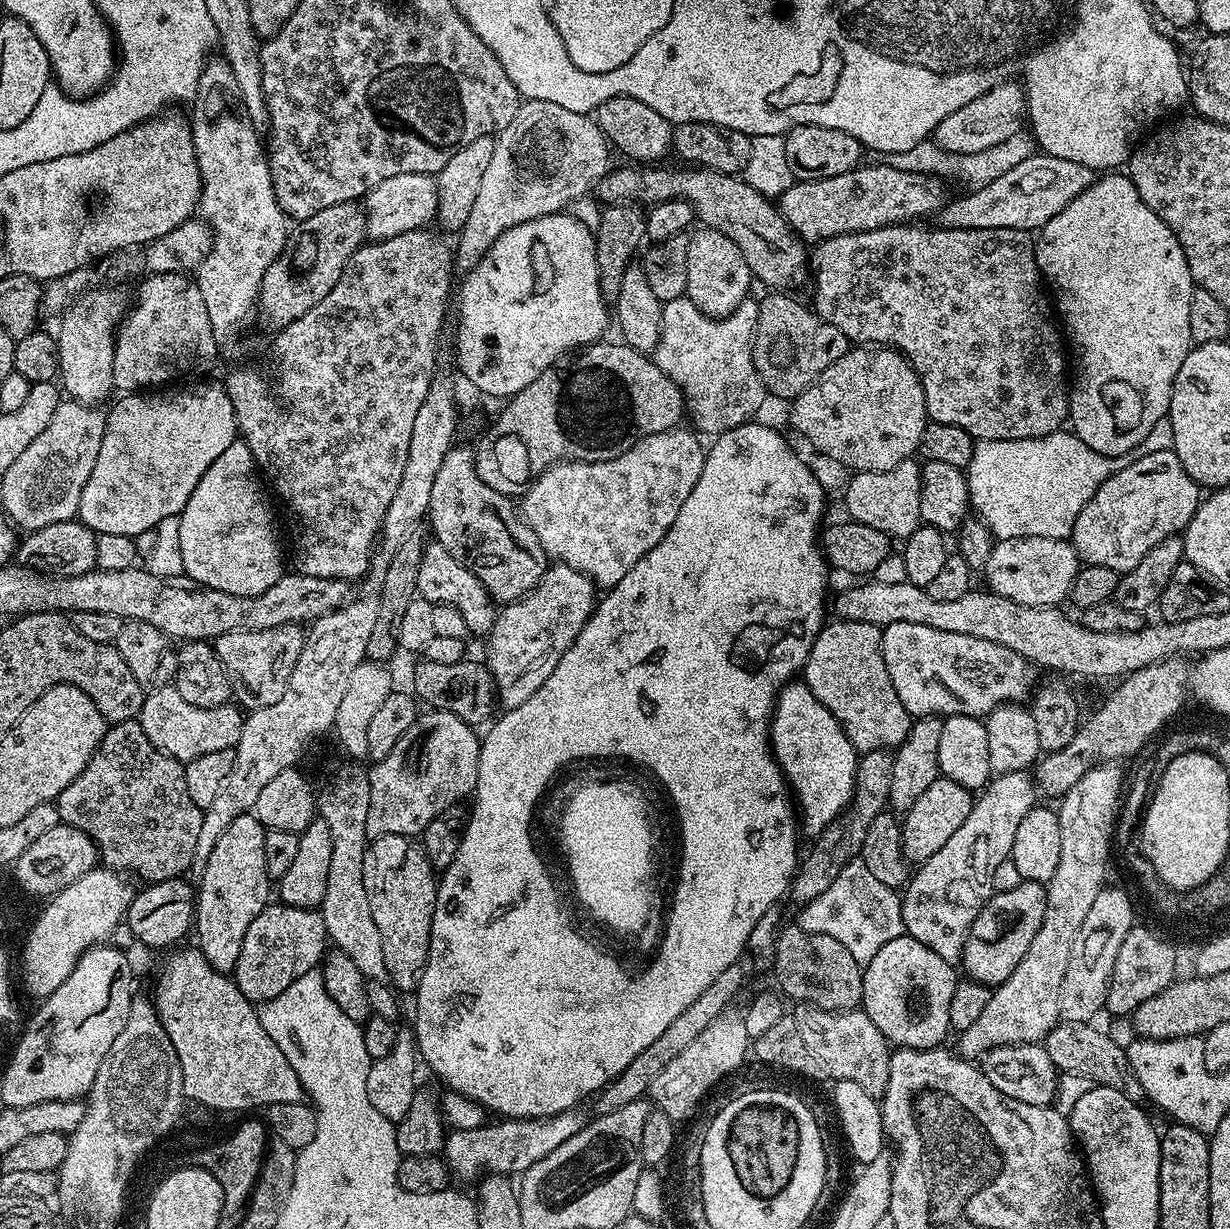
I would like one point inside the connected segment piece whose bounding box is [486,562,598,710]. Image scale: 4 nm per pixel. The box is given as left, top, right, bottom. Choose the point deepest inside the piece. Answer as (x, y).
(530, 635)

